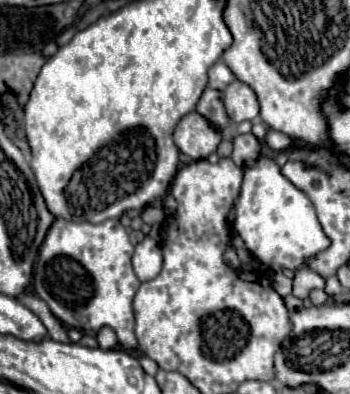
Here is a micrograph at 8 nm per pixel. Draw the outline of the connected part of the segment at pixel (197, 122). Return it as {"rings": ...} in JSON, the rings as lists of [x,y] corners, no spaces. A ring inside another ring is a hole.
{"rings":[[[198,112],[186,114],[174,130],[174,142],[178,150],[192,160],[208,158],[212,152],[216,152],[220,140],[222,132],[214,130],[214,126]]]}

